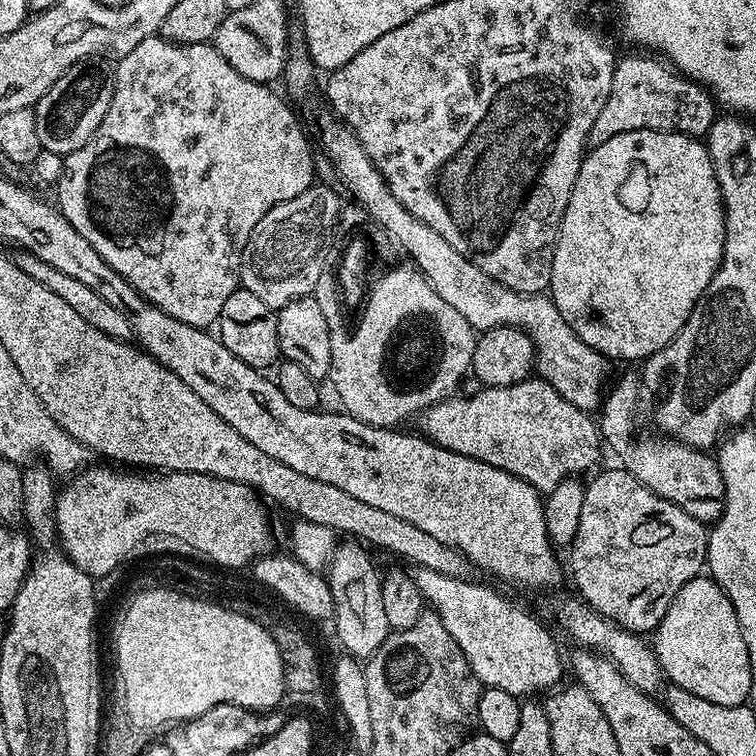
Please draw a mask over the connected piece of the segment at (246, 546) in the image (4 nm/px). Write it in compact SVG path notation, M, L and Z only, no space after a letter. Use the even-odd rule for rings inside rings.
M89 466L75 473L65 483L69 484L65 488L61 487L56 494L56 534L59 547L74 562L74 566L78 566L78 570L82 570L87 576L95 578L121 567L120 559L135 544L140 544L151 536L173 536L174 539L189 544L194 551L201 552L206 559L221 564L216 566L224 570L247 569L252 561L273 551L272 524L264 509L265 501L255 488L197 472L141 474L136 470L108 467L112 468Z

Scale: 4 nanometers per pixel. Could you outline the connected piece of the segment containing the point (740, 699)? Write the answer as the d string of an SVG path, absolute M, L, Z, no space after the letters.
M707 575L695 576L682 586L682 590L678 590L674 602L670 602L662 622L655 630L654 651L661 673L671 683L682 686L682 690L690 690L690 694L698 694L698 698L706 698L706 702L718 702L718 706L738 706L749 699L747 696L752 692L754 677L750 674L746 638L742 638L738 616L734 614L730 598Z

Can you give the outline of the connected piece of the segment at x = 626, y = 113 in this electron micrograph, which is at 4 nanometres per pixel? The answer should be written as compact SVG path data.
M621 55L617 59L614 78L610 82L610 98L606 98L606 106L602 106L594 126L590 126L588 142L592 148L610 142L612 136L643 128L704 138L718 119L718 105L707 88L694 83L689 76L683 76L659 55L643 55Z

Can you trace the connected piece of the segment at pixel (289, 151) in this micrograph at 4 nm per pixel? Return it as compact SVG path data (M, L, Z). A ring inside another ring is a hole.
M159 34L151 36L146 38L146 42L138 42L130 54L115 61L112 81L114 94L102 122L98 122L98 130L94 130L92 137L78 146L78 150L63 157L61 176L54 183L55 203L66 222L70 222L70 226L74 226L74 230L78 230L78 234L82 234L82 238L86 238L86 242L98 250L100 257L111 268L118 270L118 274L122 274L122 278L134 285L150 303L170 314L170 318L178 318L178 322L186 322L195 328L211 329L220 319L226 298L230 298L230 294L234 294L240 284L240 263L254 226L258 226L258 222L266 218L274 206L290 198L298 198L298 194L311 188L317 179L316 160L308 145L308 136L283 95L280 97L278 93L271 92L273 89L269 85L242 78L242 74L238 74L238 70L234 70L234 66L222 58L212 42L175 44Z

